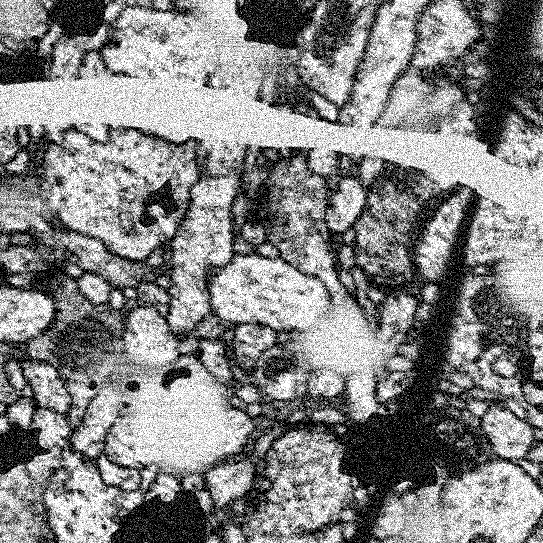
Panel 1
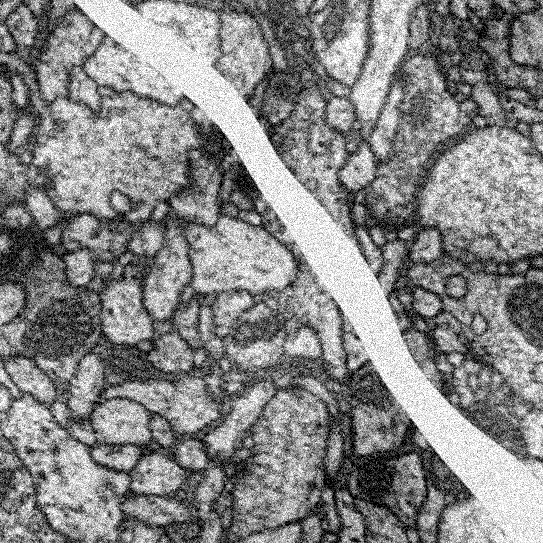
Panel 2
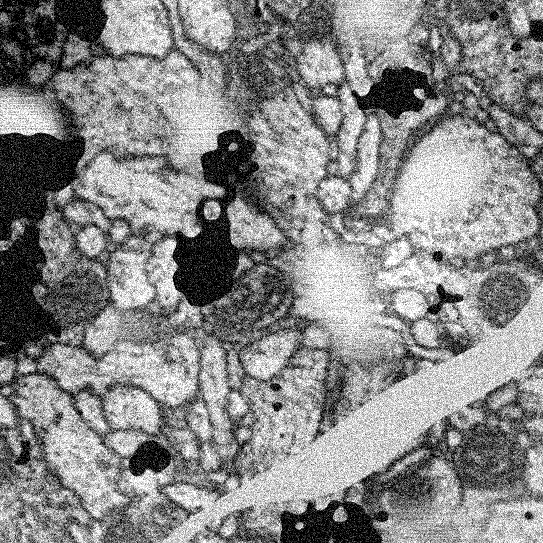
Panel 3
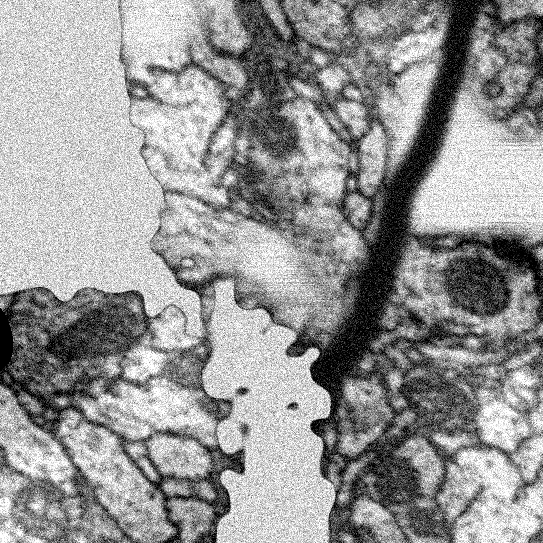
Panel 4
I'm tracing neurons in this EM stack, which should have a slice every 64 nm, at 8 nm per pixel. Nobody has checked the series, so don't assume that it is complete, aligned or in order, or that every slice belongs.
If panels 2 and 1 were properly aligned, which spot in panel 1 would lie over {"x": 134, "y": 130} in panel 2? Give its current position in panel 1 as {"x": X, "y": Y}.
{"x": 142, "y": 163}

